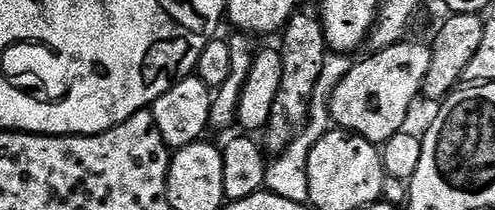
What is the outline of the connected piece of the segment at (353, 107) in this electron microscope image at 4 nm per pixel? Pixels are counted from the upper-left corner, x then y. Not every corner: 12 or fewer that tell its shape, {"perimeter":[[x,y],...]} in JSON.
{"perimeter":[[426,42],[356,62],[329,119],[382,145],[408,126],[429,73]]}

